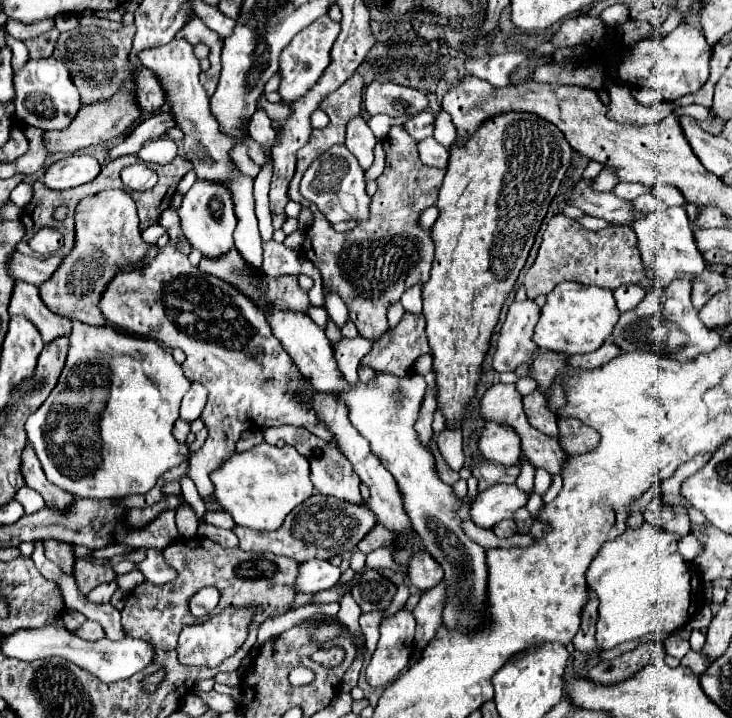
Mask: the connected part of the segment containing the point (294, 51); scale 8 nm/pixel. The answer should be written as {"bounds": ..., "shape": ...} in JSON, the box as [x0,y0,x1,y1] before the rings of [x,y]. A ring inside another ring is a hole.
{"bounds":[278,15,339,105],"shape":[[[327,15],[315,19],[311,25],[307,25],[301,33],[293,37],[293,41],[283,49],[281,59],[279,59],[279,73],[281,83],[278,89],[283,105],[291,105],[297,99],[301,99],[325,73],[329,67],[329,53],[339,35],[339,23],[333,23]]]}

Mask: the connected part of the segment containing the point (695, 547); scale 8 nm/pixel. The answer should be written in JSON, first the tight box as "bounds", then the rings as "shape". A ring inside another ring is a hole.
{"bounds":[679,535,701,561],"shape":[[[685,535],[685,537],[679,539],[679,553],[681,553],[687,561],[693,561],[699,551],[701,551],[701,545],[699,545],[699,541],[697,541],[693,535]]]}

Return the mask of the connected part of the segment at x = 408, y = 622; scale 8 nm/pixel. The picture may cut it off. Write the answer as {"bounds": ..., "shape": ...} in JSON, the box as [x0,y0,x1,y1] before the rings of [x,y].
{"bounds":[367,611,415,687],"shape":[[[409,611],[381,621],[381,637],[377,649],[367,665],[367,683],[371,687],[385,687],[393,683],[399,673],[407,667],[413,653],[415,617]]]}

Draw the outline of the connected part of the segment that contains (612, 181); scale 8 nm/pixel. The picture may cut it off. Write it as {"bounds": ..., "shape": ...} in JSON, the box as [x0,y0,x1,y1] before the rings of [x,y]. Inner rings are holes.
{"bounds":[595,165,619,191],"shape":[[[605,165],[603,171],[595,179],[595,189],[599,189],[599,191],[611,191],[617,183],[619,183],[619,175],[617,175],[615,167]]]}

